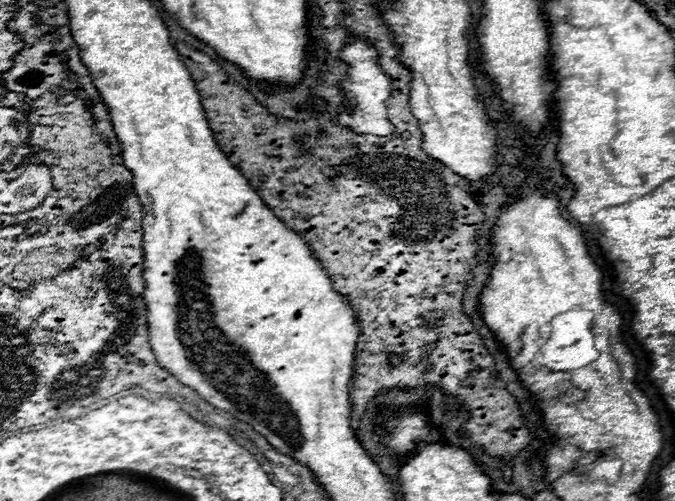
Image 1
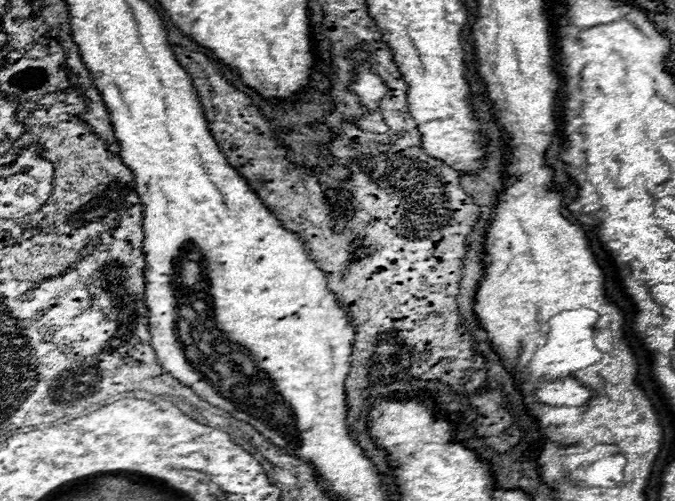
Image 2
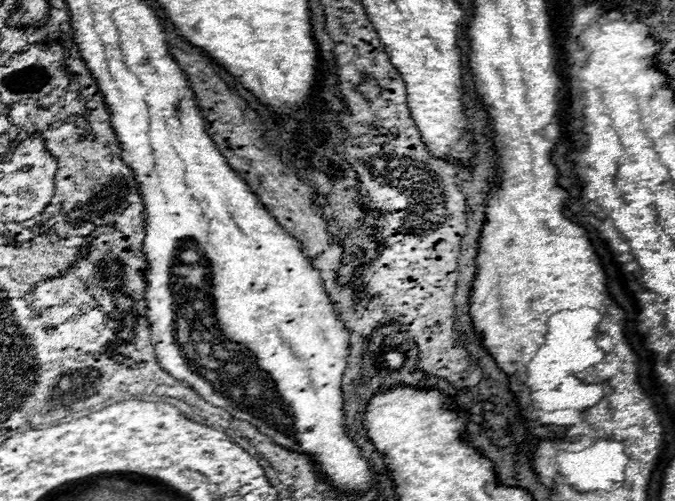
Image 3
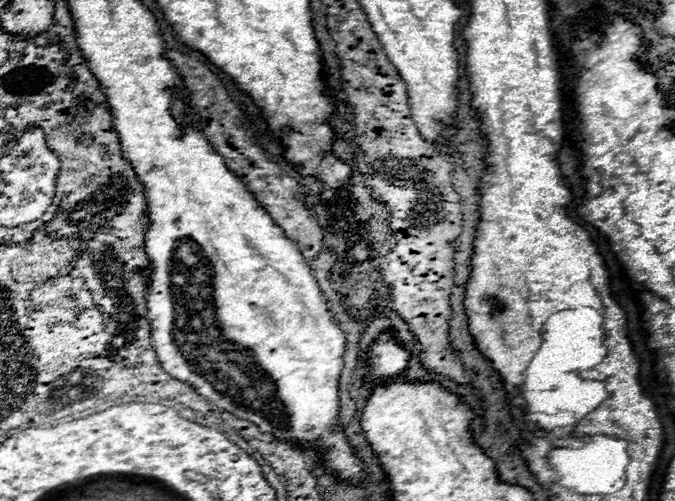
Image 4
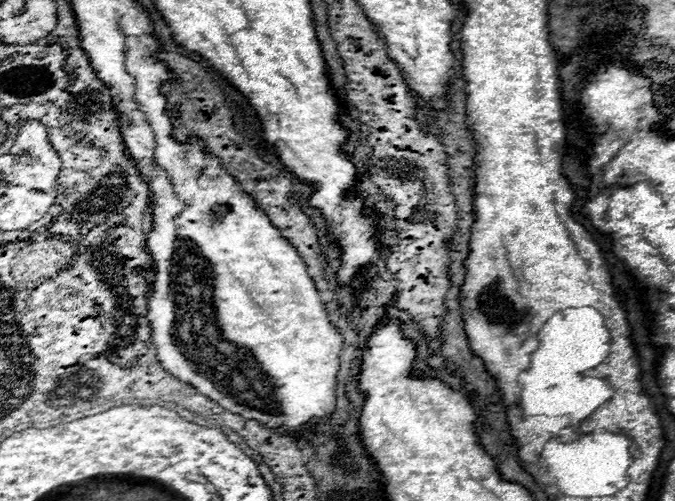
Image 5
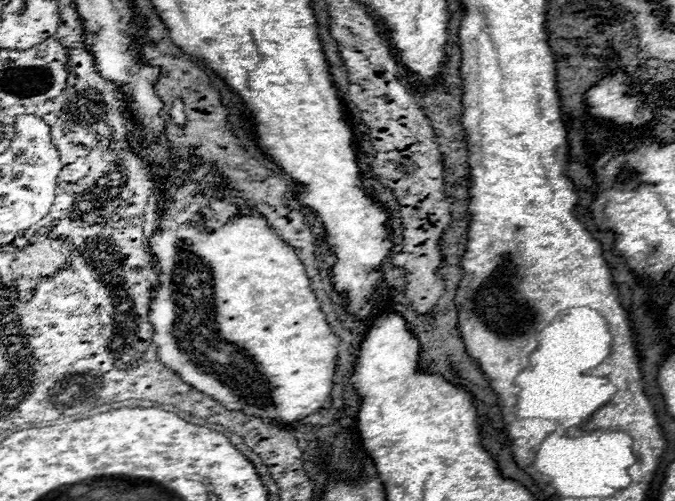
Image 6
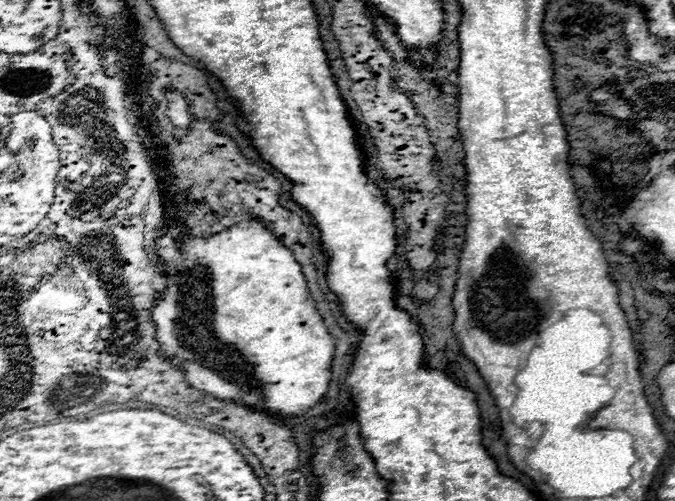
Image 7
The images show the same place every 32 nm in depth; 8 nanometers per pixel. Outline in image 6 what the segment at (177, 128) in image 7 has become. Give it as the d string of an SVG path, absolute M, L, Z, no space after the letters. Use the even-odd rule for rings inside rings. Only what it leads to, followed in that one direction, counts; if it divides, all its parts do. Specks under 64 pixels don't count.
M176 98L172 104L170 104L170 110L168 110L168 116L174 120L174 124L178 126L184 126L186 124L186 114L184 114L184 102L180 98Z

